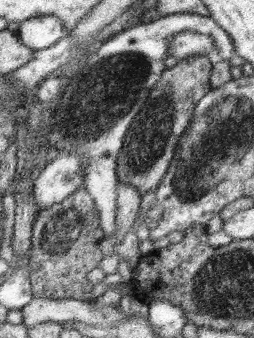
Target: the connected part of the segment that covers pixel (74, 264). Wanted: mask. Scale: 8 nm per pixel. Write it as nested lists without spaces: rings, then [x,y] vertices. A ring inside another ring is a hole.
[[[82,185],[76,192],[70,196],[66,196],[64,201],[60,203],[54,203],[50,207],[40,210],[38,217],[35,218],[33,223],[32,241],[33,247],[30,254],[30,267],[31,273],[29,275],[29,281],[33,294],[36,298],[50,298],[50,299],[62,299],[62,298],[74,298],[81,299],[82,301],[90,302],[93,299],[92,287],[93,284],[86,278],[89,271],[92,271],[105,257],[102,254],[100,248],[98,248],[99,239],[94,236],[95,230],[100,227],[99,225],[99,213],[95,208],[95,201],[92,196],[88,194],[88,191],[84,189]],[[69,211],[75,211],[78,217],[84,215],[84,219],[88,219],[88,223],[84,223],[86,227],[83,227],[79,238],[72,244],[70,248],[65,248],[64,252],[55,253],[50,249],[46,237],[46,225],[54,219],[56,213],[68,213]]]

